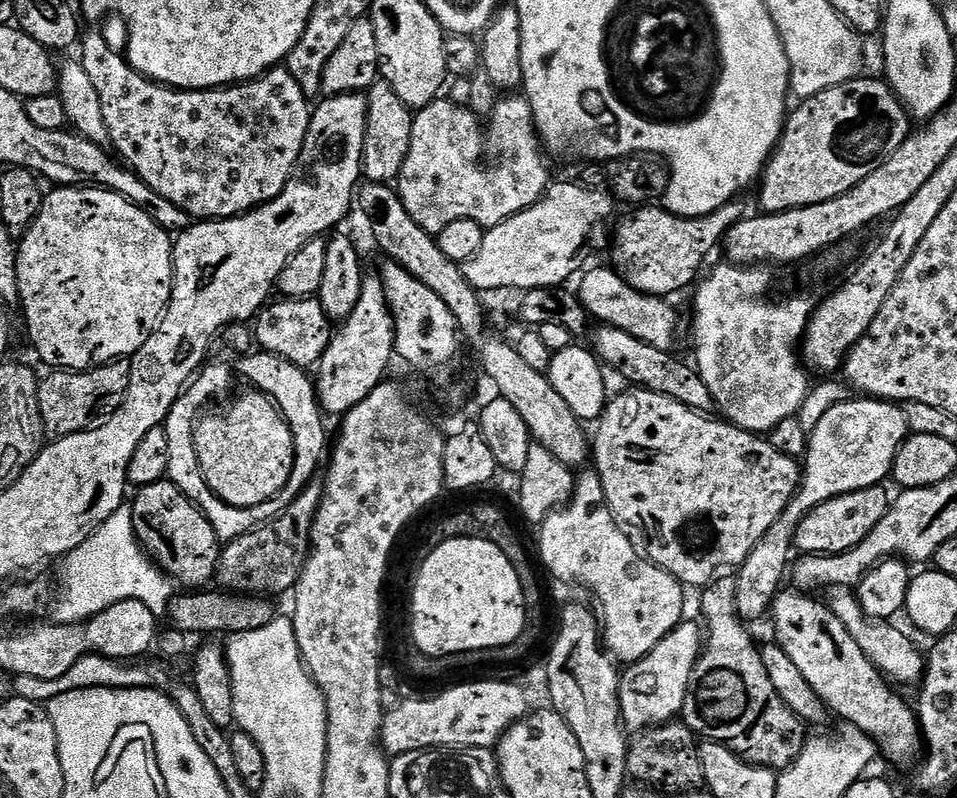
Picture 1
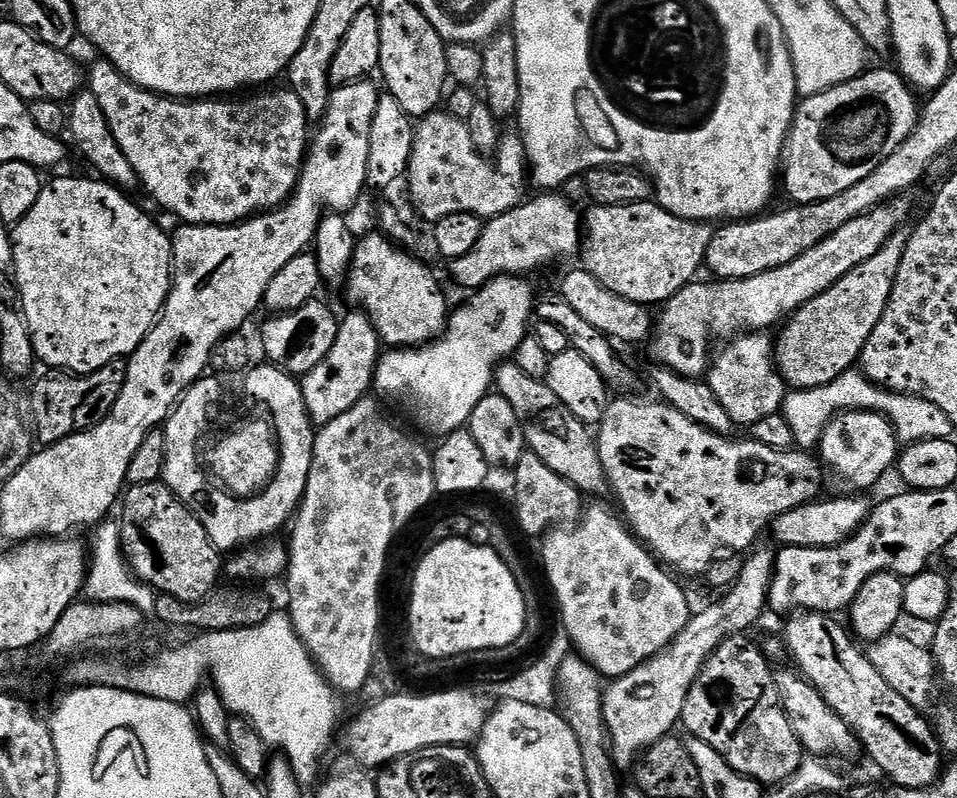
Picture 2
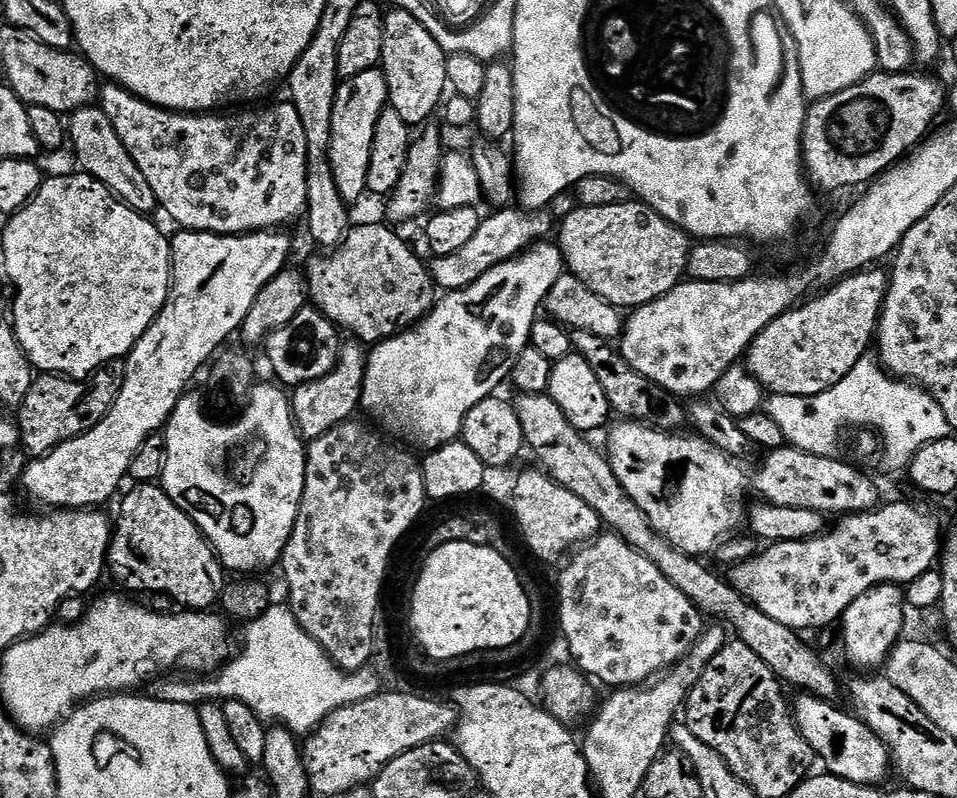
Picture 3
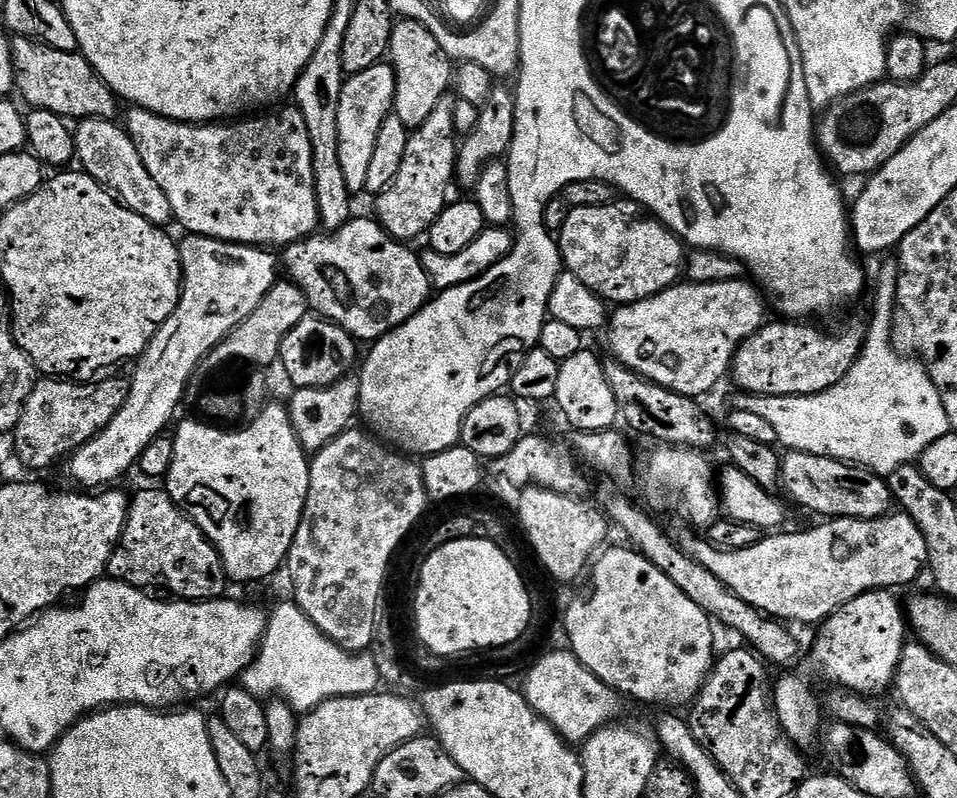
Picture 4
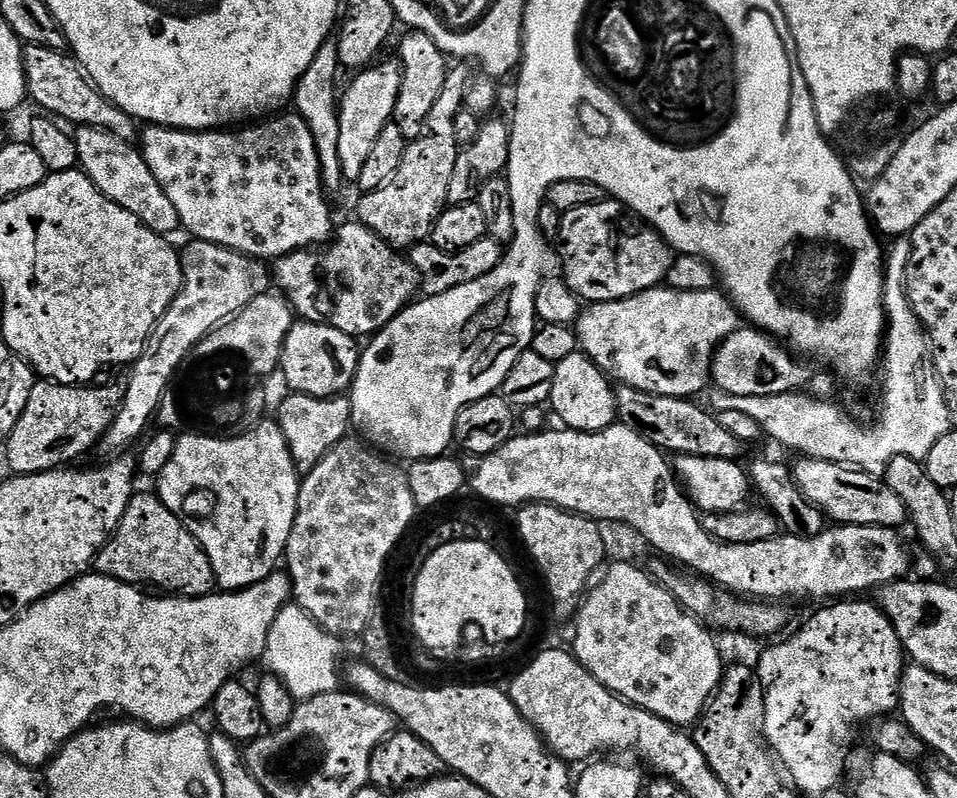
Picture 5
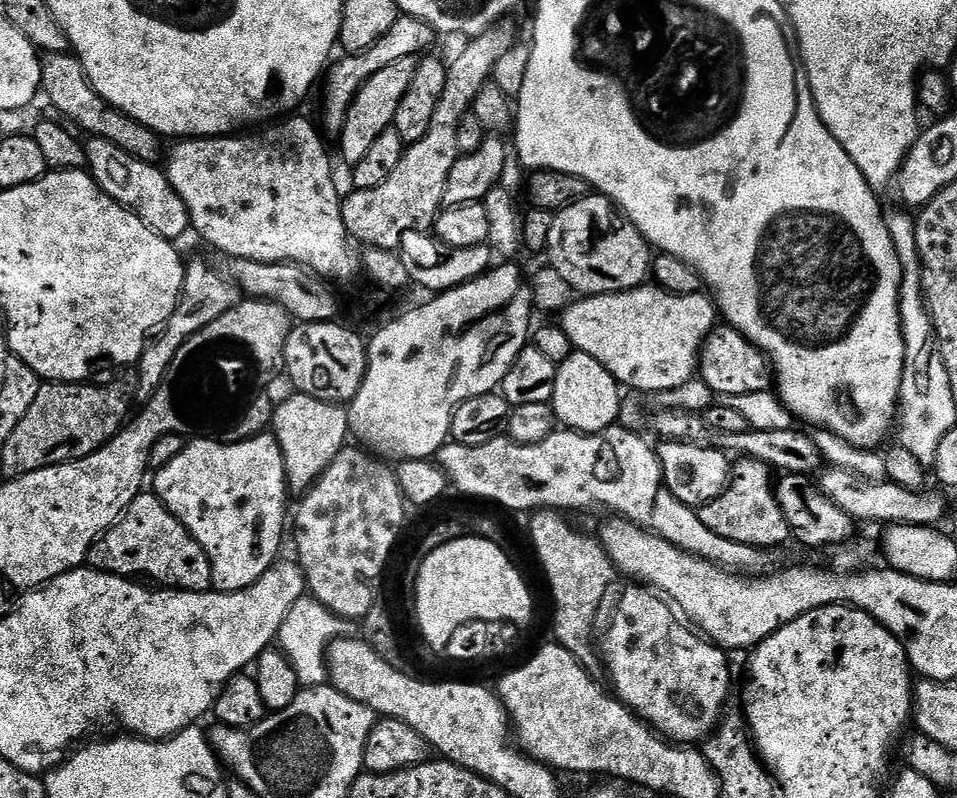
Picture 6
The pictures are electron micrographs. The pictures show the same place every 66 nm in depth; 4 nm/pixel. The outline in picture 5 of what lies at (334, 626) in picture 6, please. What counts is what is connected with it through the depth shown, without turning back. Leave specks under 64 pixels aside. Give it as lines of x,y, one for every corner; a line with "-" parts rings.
290,602
278,614
278,618
274,618
274,626
270,626
270,638
266,642
262,664
286,685
296,701
309,700
341,687
340,644
341,641
331,636
309,612
302,610
299,604

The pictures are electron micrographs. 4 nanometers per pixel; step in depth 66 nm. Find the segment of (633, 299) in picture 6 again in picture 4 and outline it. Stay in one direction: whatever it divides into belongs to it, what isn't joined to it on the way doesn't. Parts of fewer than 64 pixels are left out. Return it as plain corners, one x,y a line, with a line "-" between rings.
744,278
709,284
677,282
645,300
619,305
611,313
606,325
611,355
655,384
666,386
683,396
704,398
723,376
729,375
740,344
765,325
764,304
765,297

